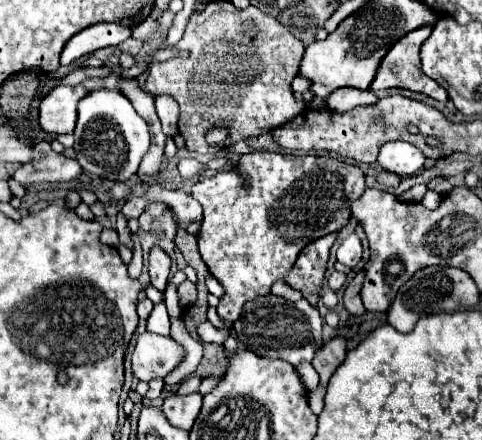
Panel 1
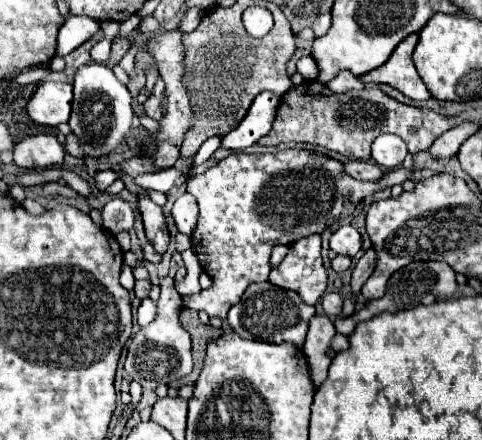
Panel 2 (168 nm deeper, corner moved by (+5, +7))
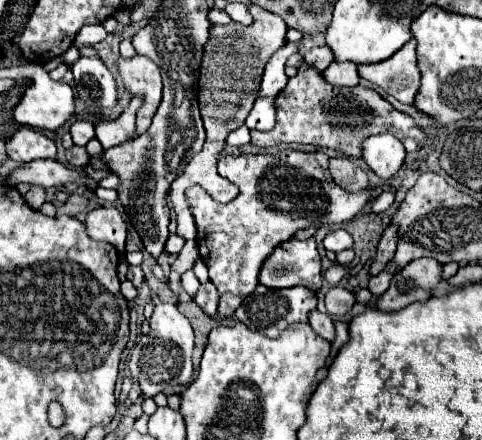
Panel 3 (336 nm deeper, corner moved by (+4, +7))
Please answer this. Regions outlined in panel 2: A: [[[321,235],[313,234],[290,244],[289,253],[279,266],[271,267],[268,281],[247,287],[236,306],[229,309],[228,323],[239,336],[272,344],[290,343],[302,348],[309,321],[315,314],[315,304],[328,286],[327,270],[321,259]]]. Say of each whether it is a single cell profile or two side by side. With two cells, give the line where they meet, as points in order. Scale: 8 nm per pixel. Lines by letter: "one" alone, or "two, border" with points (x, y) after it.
A: two, border (267, 281), (284, 289), (296, 291), (306, 303), (314, 305)

